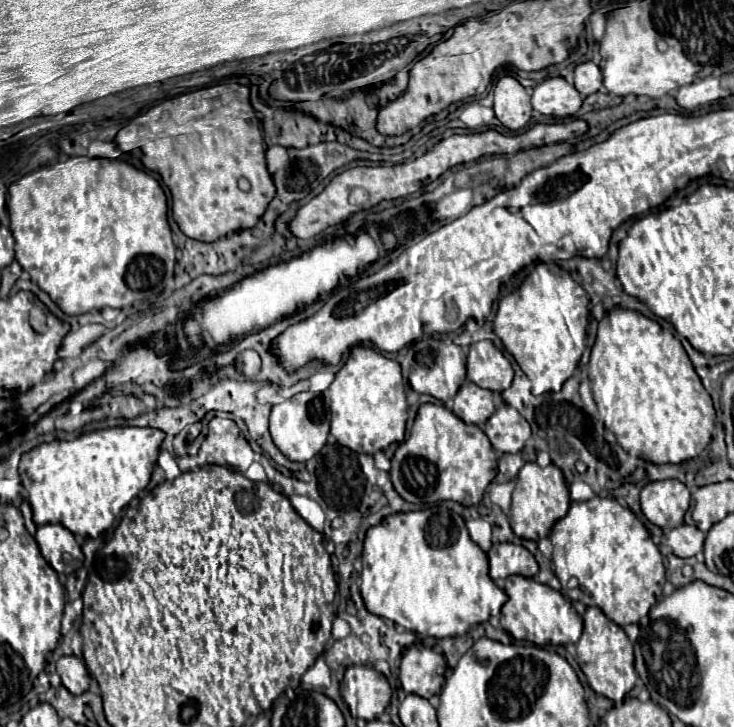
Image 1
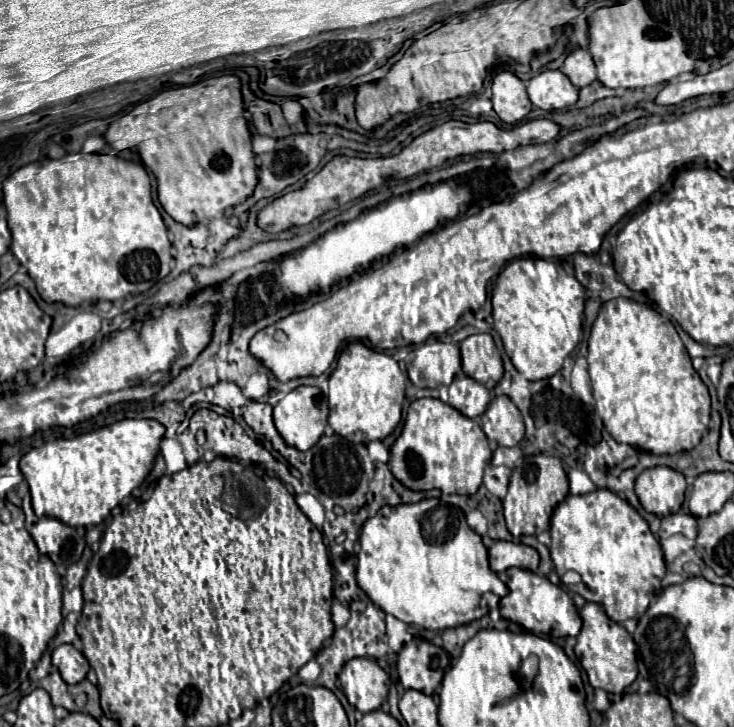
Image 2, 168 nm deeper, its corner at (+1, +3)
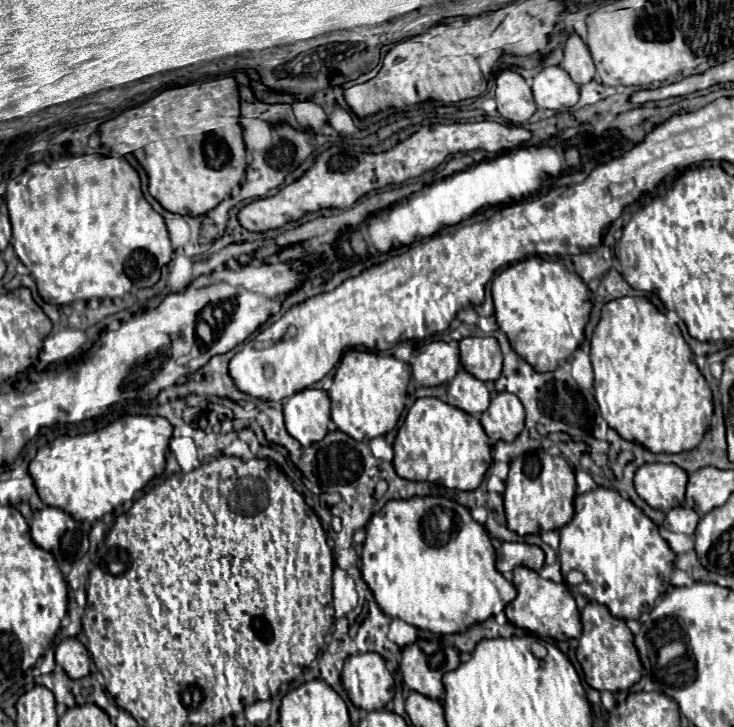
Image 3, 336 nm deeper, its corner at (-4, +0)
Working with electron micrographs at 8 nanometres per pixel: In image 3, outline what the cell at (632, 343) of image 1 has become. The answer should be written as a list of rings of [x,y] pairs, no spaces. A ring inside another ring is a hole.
[[[640,297],[608,301],[588,357],[594,383],[592,389],[580,389],[591,393],[601,416],[622,439],[640,443],[652,453],[682,453],[700,443],[712,417],[712,391],[694,363],[674,313],[664,315]]]

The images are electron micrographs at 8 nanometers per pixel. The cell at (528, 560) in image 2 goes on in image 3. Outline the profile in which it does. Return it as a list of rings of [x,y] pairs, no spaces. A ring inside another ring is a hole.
[[[502,543],[498,551],[496,569],[500,573],[506,573],[518,565],[540,571],[544,565],[544,551],[538,545],[528,545],[528,543]]]

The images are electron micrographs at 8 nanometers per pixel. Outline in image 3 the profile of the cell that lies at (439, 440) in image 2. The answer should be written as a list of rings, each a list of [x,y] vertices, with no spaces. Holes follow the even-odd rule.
[[[436,397],[416,399],[394,439],[394,469],[408,481],[428,481],[448,489],[474,491],[490,465],[492,449],[480,419]]]

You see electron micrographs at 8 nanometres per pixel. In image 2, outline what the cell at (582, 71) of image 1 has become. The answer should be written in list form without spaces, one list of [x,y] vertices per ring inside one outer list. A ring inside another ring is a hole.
[[[575,50],[573,54],[567,56],[561,72],[569,76],[571,84],[577,88],[585,88],[591,82],[597,80],[595,76],[595,64],[591,60],[591,54],[587,50]]]

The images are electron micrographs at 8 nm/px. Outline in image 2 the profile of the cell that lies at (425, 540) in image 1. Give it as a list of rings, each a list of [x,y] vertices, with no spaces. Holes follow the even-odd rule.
[[[427,498],[417,504],[383,506],[375,518],[369,518],[363,524],[357,560],[357,584],[371,602],[405,624],[425,630],[447,630],[469,624],[488,613],[488,608],[481,606],[481,596],[485,592],[493,592],[499,598],[509,592],[497,574],[491,572],[487,548],[483,546],[481,536],[467,526],[465,514],[437,498]]]

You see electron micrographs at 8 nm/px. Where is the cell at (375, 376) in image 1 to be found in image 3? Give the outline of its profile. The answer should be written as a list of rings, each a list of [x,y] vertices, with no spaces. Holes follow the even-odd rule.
[[[348,351],[336,369],[330,388],[331,418],[340,431],[356,441],[368,441],[386,435],[396,427],[404,411],[406,389],[410,383],[408,363],[392,355],[372,351]]]

